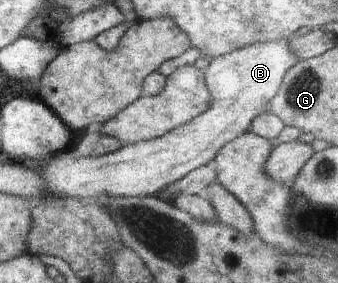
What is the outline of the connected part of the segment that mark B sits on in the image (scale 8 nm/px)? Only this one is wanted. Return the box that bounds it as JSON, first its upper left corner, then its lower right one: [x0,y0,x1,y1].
[39,39,297,203]

